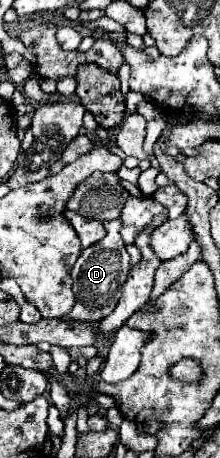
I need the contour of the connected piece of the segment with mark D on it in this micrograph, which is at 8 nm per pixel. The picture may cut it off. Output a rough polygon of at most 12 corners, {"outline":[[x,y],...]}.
{"outline":[[120,219],[72,267],[72,321],[96,323],[120,299],[130,255]]}

